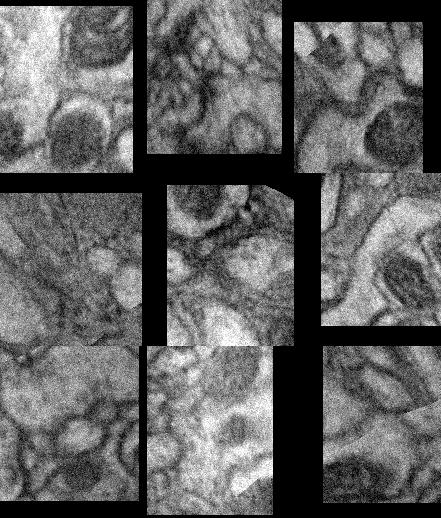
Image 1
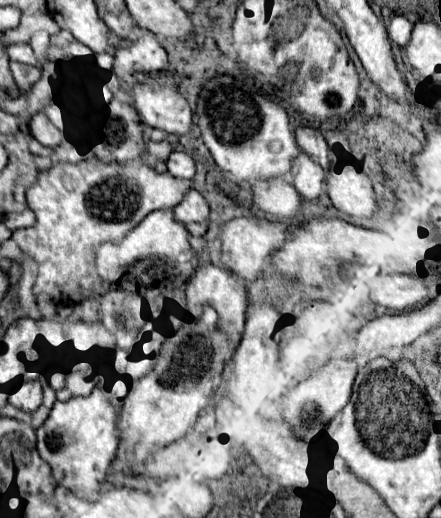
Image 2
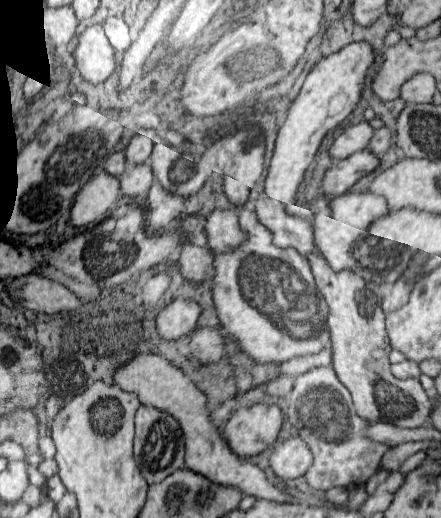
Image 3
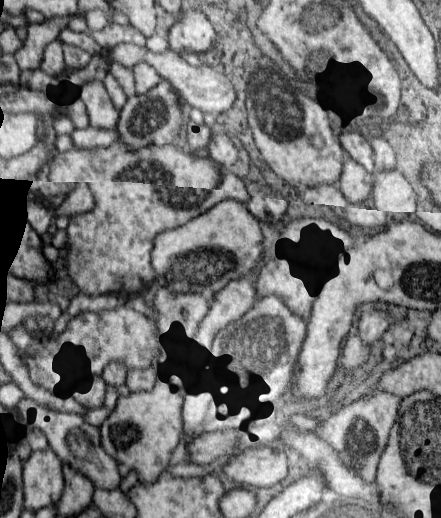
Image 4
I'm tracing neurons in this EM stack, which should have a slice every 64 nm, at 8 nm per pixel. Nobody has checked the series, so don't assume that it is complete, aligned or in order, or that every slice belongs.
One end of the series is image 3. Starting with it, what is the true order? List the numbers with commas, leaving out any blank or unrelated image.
3, 1, 4, 2

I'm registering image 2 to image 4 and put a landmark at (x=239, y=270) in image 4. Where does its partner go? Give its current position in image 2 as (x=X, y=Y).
(x=171, y=278)

